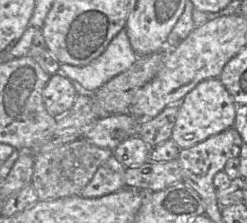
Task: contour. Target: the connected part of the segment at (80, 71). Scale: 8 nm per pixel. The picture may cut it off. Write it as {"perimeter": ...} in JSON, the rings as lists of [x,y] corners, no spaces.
{"perimeter":[[[124,28],[110,41],[106,50],[90,63],[83,66],[60,63],[59,72],[69,80],[78,82],[88,94],[93,94],[112,78],[128,70],[137,57]]]}

